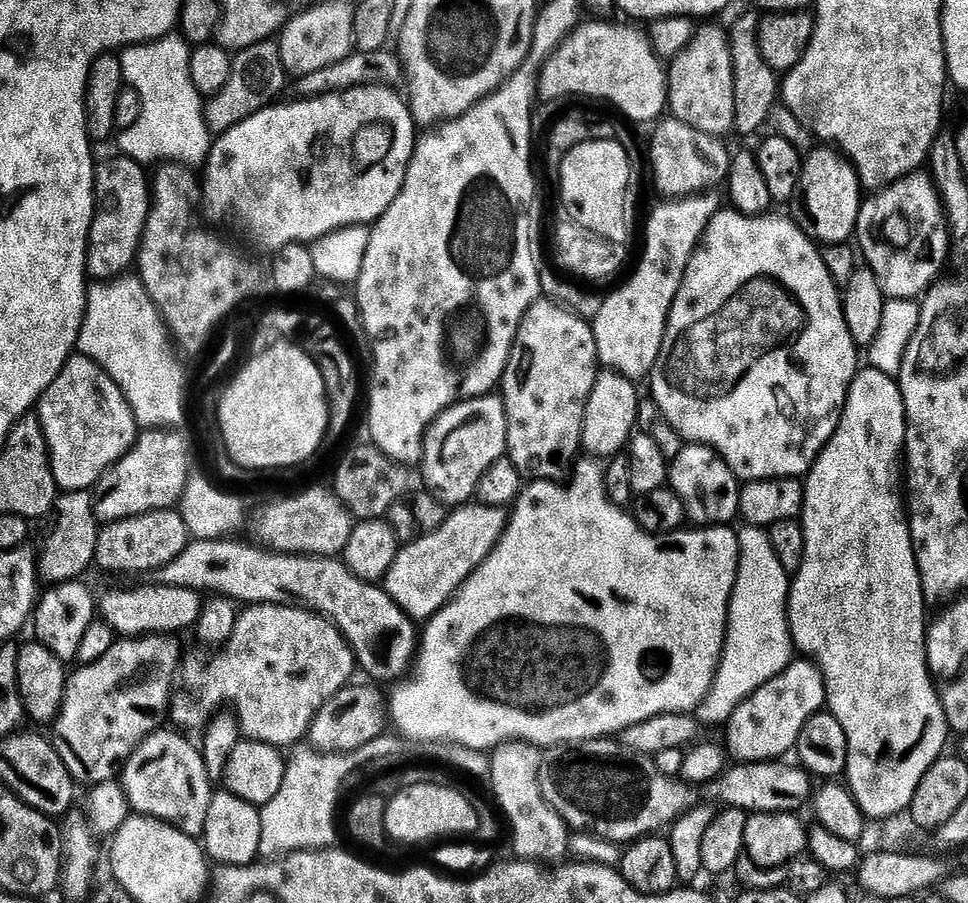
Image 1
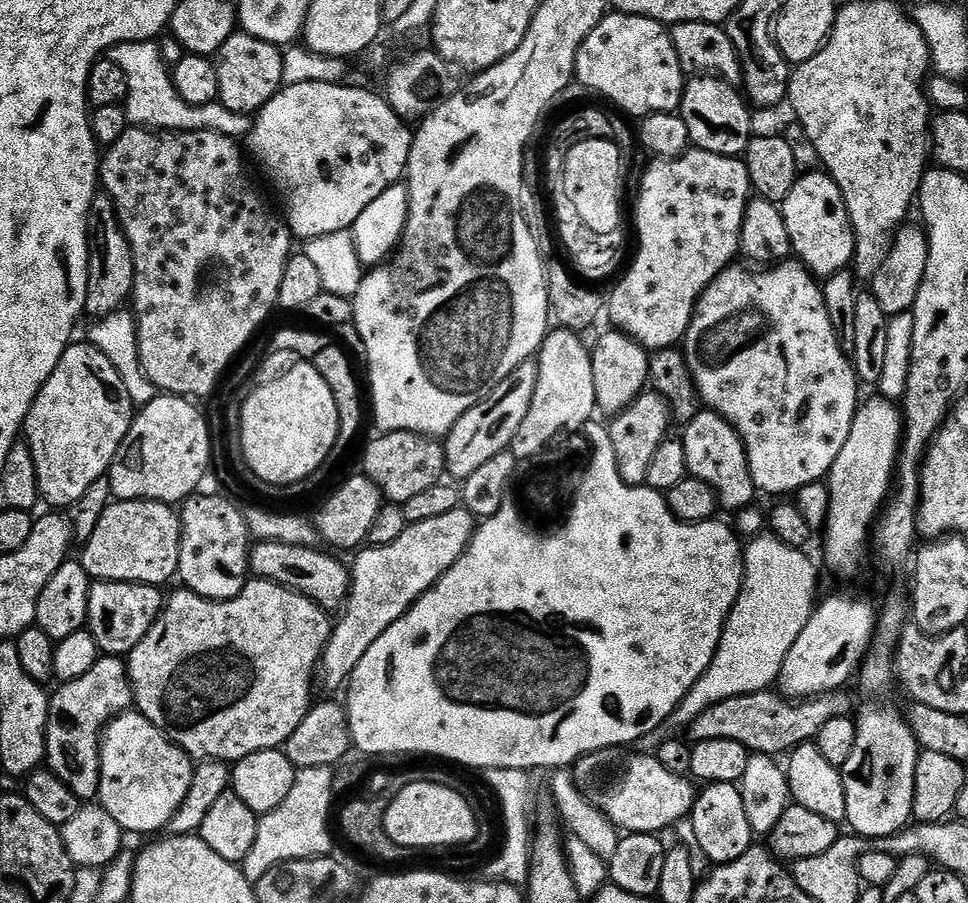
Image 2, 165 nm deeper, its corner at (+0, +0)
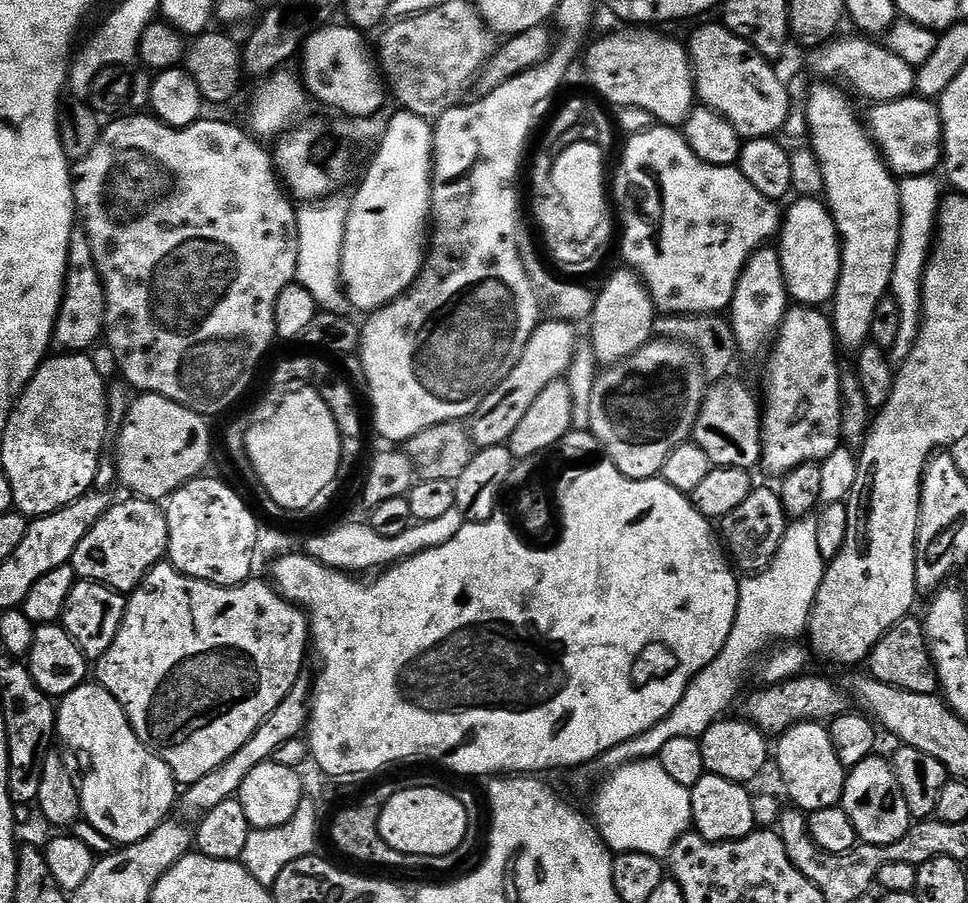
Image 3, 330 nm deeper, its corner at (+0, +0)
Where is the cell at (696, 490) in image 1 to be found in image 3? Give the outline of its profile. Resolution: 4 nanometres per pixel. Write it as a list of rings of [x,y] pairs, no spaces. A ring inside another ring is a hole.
[[[725,378],[717,380],[705,391],[704,401],[696,419],[696,425],[690,437],[691,443],[702,448],[706,458],[717,468],[746,468],[755,469],[755,464],[761,463],[760,458],[760,430],[762,427],[762,408],[758,403],[758,396],[751,392],[740,380]]]

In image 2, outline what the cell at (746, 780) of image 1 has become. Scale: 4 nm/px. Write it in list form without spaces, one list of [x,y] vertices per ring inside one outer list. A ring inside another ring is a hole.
[[[604,748],[577,760],[574,776],[582,785],[584,795],[602,814],[606,814],[610,823],[628,834],[660,834],[663,828],[672,828],[679,820],[687,821],[698,795],[697,785],[688,776],[670,774],[670,770],[666,770],[666,766],[662,766],[655,755],[639,756],[632,751],[636,750]]]

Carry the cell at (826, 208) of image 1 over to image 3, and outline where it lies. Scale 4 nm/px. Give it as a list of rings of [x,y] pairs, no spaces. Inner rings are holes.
[[[796,198],[793,201],[783,213],[778,233],[778,251],[788,295],[800,306],[824,306],[836,295],[840,277],[840,231],[823,199]]]

